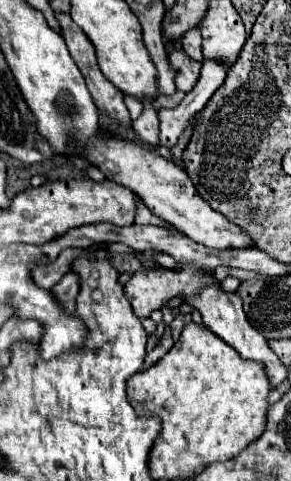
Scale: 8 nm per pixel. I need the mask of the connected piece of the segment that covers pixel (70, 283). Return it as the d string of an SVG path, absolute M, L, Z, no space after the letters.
M75 272L65 274L63 280L53 286L53 294L57 294L57 300L61 300L61 304L65 306L65 312L73 314L77 304L77 294L79 294L79 274Z

